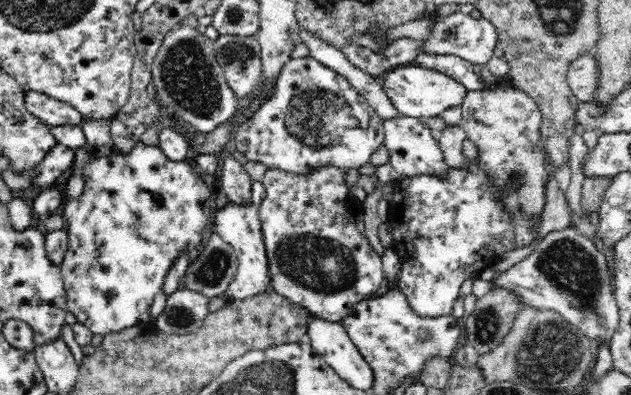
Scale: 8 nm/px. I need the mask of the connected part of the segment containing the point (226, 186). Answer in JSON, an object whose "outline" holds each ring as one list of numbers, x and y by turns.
{"outline":[[220,152,223,166,218,173,218,186,227,195,231,204,252,203,251,177,245,171,244,166,239,164,231,152]]}

